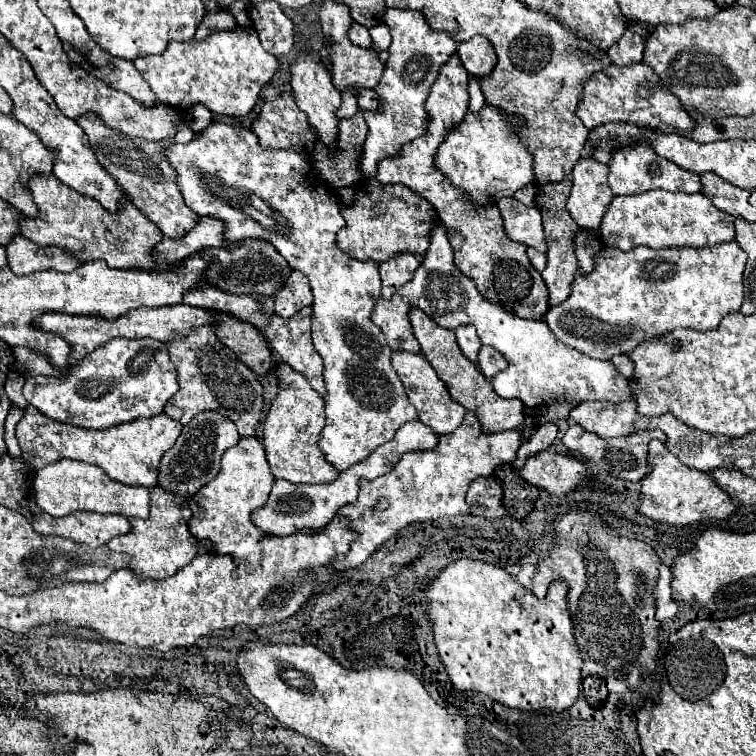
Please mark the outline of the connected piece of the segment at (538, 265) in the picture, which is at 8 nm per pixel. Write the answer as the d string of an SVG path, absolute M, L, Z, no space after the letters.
M527 248L527 256L529 256L529 260L531 260L535 270L539 270L539 272L545 270L545 264L547 264L547 256L545 254L541 254L541 252L533 250L533 248Z

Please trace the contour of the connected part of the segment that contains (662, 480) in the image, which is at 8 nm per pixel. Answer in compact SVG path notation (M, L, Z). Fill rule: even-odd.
M651 440L649 444L649 464L653 470L641 480L641 504L639 510L659 524L669 524L673 528L683 528L699 520L725 520L735 512L735 504L729 494L725 494L717 482L699 470L691 470L681 464L663 442Z

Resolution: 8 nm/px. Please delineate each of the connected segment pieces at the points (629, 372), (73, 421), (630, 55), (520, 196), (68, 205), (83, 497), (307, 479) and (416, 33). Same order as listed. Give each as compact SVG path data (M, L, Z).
M625 354L613 356L613 358L611 358L611 364L615 366L615 370L617 370L623 378L627 378L627 380L633 378L633 362L631 362Z
M117 338L109 340L105 346L93 350L87 358L83 358L65 378L51 378L51 376L31 376L23 384L23 396L31 406L41 410L51 420L65 422L79 428L89 430L105 430L123 422L131 422L137 418L153 418L163 412L167 400L179 390L175 366L169 360L167 346L153 338Z
M629 22L625 28L625 34L617 44L613 44L607 54L617 66L631 66L637 62L643 62L643 50L645 50L645 32L651 34L655 26L649 26L645 22Z
M529 184L529 186L523 186L521 190L517 190L513 194L513 198L519 200L519 202L523 202L525 206L535 206L535 194L537 194L537 186Z
M53 174L33 176L29 180L29 188L35 204L39 206L39 216L23 218L21 236L33 240L39 246L57 244L79 256L83 262L105 260L113 268L155 270L155 264L151 260L151 248L163 238L163 234L131 202L125 202L121 214L109 214L97 200L73 192L73 188L59 182Z
M59 460L35 472L33 490L37 506L51 516L67 516L71 512L97 512L97 514L121 514L125 518L147 518L149 516L149 490L131 488L119 482L113 482L101 468L77 462L77 460Z
M279 362L277 366L279 394L263 422L263 446L267 452L267 462L275 478L283 478L293 484L323 484L337 478L337 470L325 462L319 450L321 430L325 426L325 412L321 396L311 388L311 384L293 372L291 366Z
M391 8L385 12L385 24L391 28L393 42L389 46L389 60L385 62L383 78L375 86L377 94L383 98L381 112L365 112L369 134L363 144L361 170L367 178L377 174L379 160L399 154L401 144L427 132L427 114L423 104L429 96L431 84L437 80L437 72L457 52L458 46L451 34L431 30L429 22L425 22L425 16L419 10Z

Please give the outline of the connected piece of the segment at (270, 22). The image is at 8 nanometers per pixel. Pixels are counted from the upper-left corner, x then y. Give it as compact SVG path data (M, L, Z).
M261 2L261 12L255 6L251 6L249 18L267 52L275 56L283 56L291 50L293 22L283 14L277 2Z

